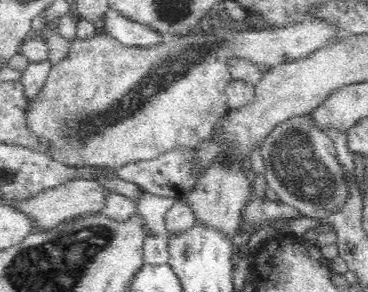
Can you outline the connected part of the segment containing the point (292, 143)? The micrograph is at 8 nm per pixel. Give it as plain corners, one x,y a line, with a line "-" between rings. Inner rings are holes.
311,114
283,121
268,135
261,146
261,154
266,165
266,186
274,190
280,201
297,209
303,217
324,220
336,214
349,201
349,183
343,165
337,159
336,149
329,134
323,133
311,121

